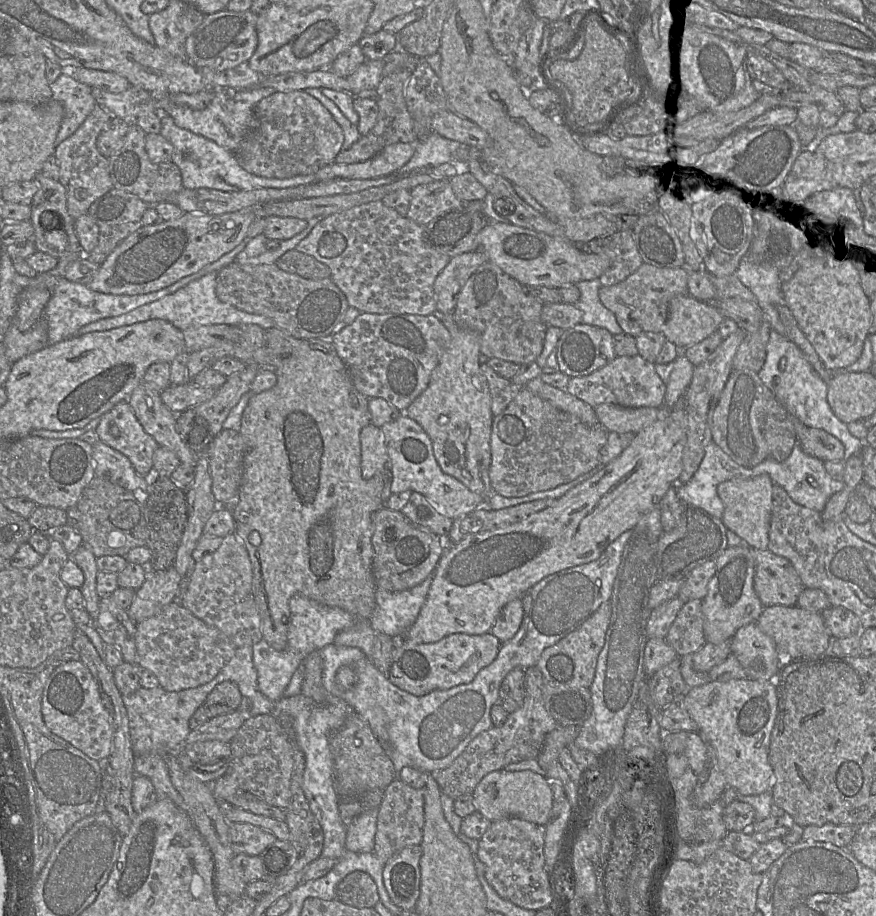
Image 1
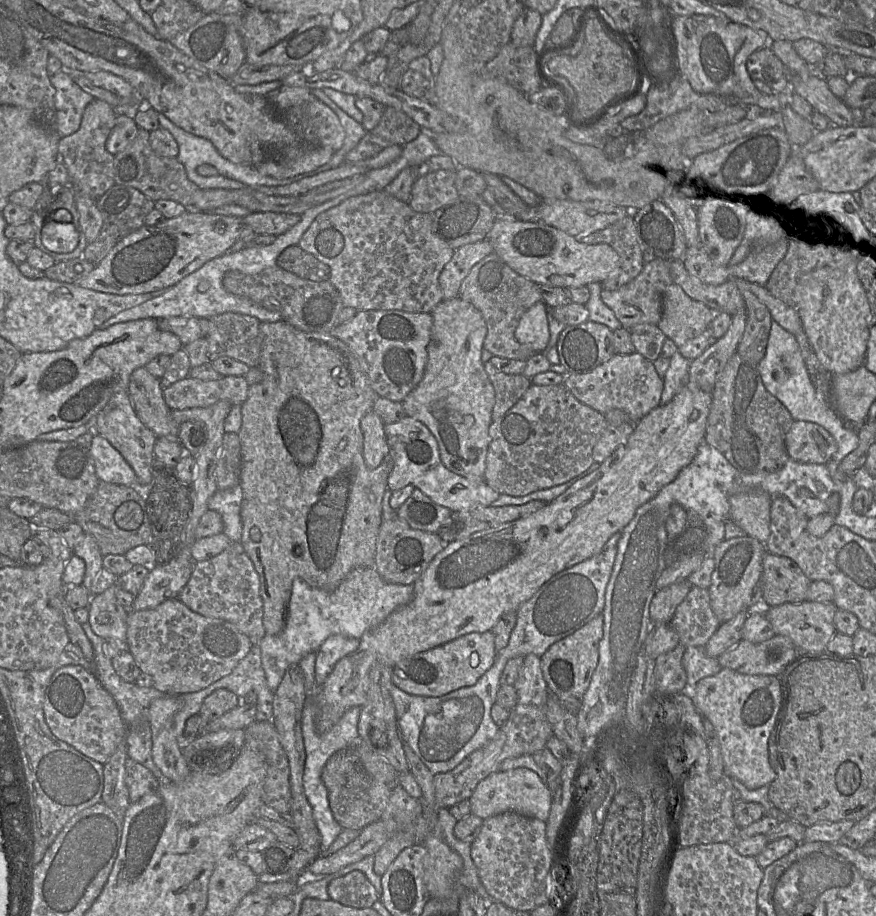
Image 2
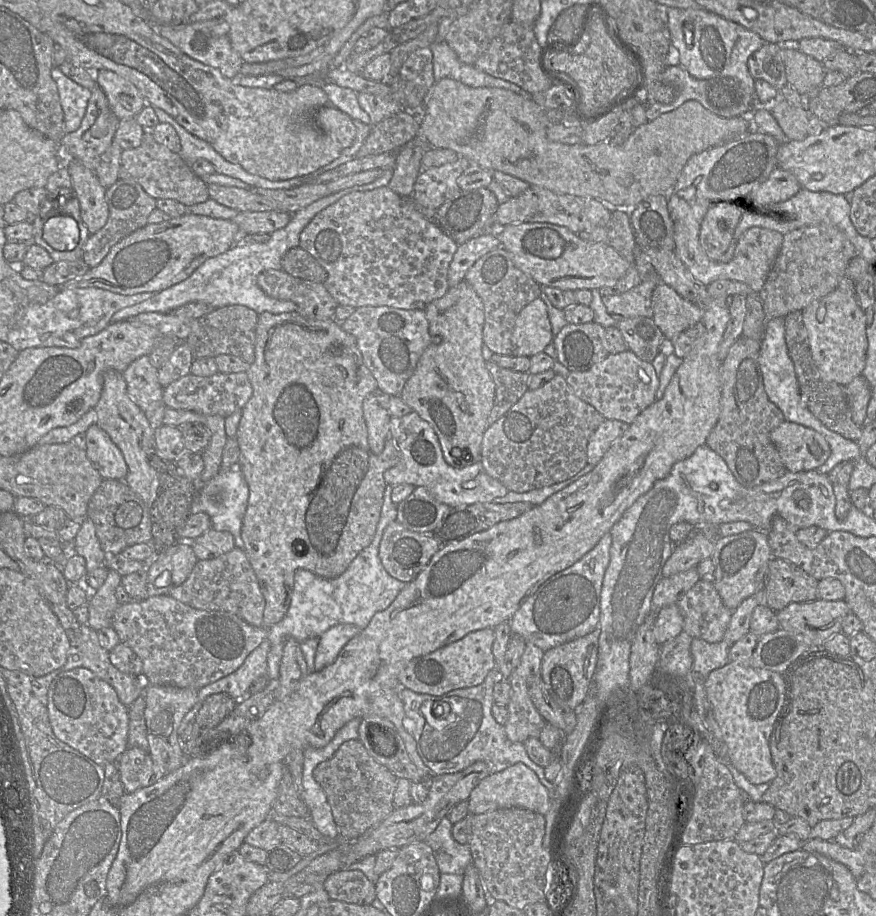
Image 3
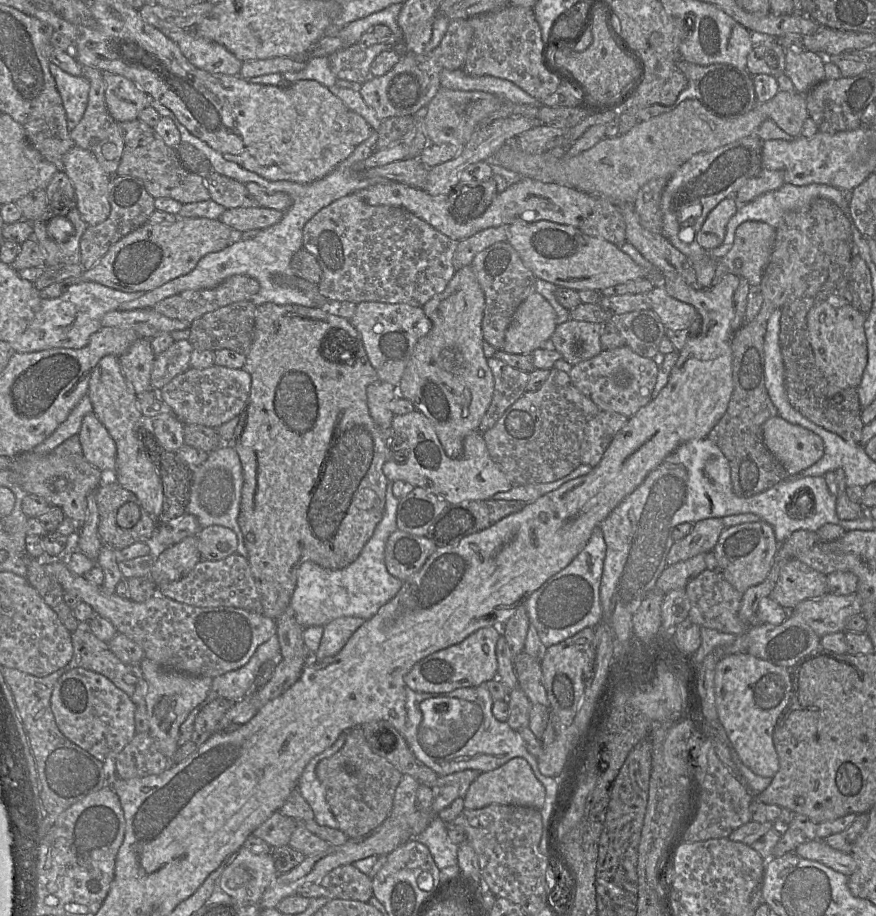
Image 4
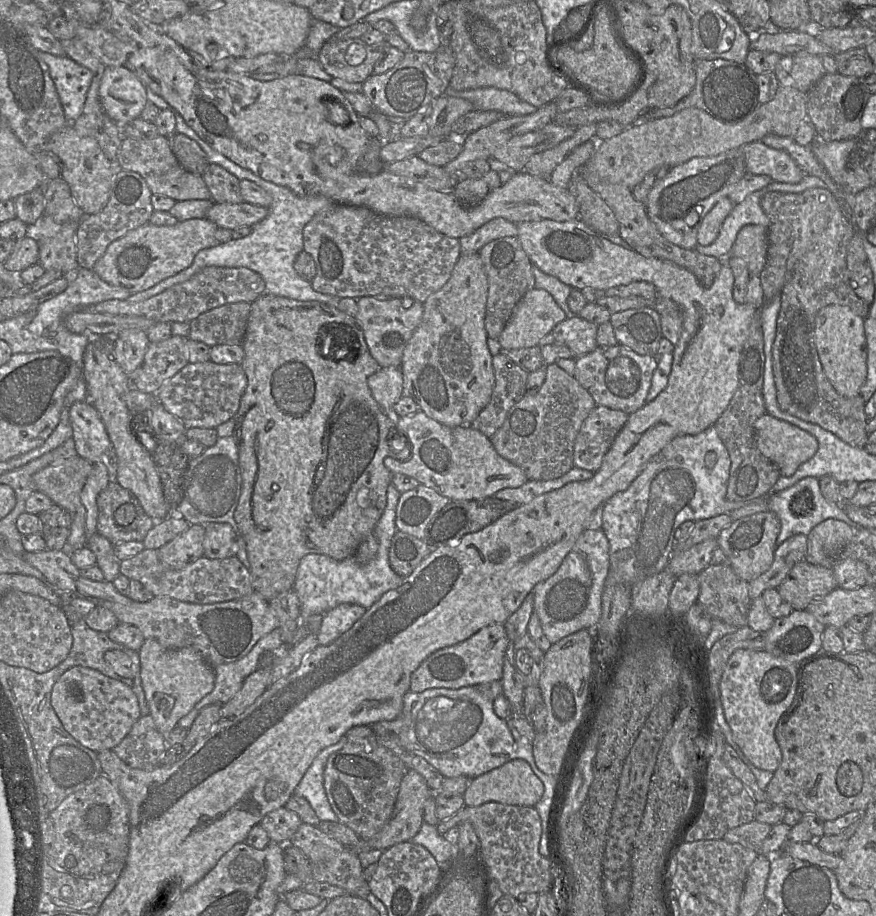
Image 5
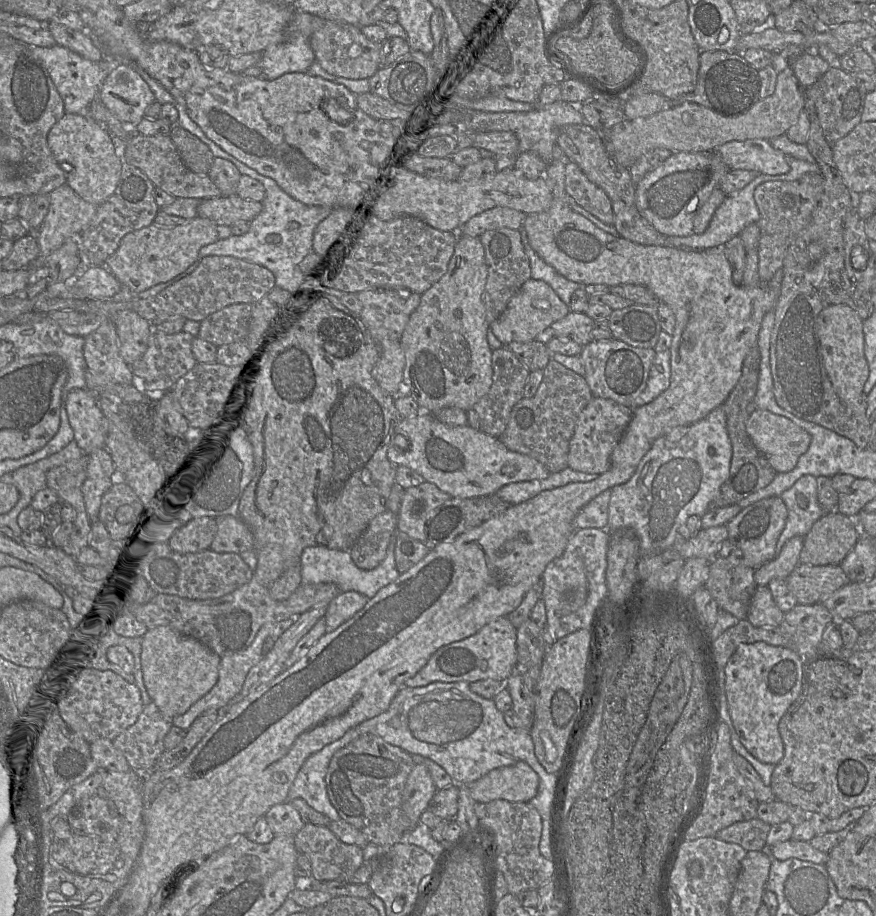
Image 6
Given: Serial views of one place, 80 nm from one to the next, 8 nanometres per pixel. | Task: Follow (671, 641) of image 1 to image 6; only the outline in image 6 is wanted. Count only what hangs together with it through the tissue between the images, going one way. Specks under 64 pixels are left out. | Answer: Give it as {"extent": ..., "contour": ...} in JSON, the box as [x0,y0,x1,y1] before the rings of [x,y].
{"extent":[705,557,755,620],"contour":[[[715,557],[705,587],[720,610],[738,620],[747,617],[751,598],[755,591],[755,569],[744,564],[741,557]]]}

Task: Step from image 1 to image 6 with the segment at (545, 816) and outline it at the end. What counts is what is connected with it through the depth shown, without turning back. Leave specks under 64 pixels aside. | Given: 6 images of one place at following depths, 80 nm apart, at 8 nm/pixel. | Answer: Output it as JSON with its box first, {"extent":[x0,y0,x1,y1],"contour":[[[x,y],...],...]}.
{"extent":[469,762,539,803],"contour":[[[525,762],[491,770],[469,785],[477,803],[493,800],[528,803],[537,794],[539,777]]]}

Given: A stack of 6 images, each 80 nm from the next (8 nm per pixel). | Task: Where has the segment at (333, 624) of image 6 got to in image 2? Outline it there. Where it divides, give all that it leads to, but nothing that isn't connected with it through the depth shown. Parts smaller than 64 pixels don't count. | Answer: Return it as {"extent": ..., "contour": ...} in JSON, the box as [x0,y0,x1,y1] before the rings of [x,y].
{"extent":[315,634,360,687],"contour":[[[341,634],[331,635],[323,642],[316,653],[315,660],[315,683],[317,687],[323,685],[336,663],[354,652],[359,643],[360,639]]]}

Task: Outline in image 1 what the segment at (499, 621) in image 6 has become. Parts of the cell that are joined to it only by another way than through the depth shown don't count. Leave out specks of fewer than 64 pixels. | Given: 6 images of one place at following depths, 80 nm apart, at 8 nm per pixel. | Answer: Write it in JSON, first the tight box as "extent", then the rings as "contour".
{"extent":[385,632,501,696],"contour":[[[491,632],[482,635],[456,633],[427,644],[397,639],[391,666],[385,675],[393,685],[414,696],[424,696],[434,690],[448,690],[471,683],[483,668],[496,659],[501,645]]]}

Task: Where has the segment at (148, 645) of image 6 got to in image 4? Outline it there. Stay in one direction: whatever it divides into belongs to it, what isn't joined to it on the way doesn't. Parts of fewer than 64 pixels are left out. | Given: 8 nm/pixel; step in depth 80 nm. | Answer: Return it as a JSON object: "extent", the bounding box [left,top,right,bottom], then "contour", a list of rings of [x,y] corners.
{"extent":[140,657,213,762],"contour":[[[146,657],[140,662],[140,668],[147,682],[146,707],[149,733],[158,750],[171,762],[179,748],[178,737],[181,724],[186,720],[190,712],[207,697],[213,679],[164,669]]]}

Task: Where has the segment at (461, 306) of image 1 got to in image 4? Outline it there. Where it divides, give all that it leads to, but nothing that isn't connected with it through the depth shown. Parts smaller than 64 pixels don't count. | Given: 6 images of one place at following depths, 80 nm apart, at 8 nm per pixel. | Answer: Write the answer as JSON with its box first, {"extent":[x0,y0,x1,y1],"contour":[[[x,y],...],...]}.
{"extent":[471,241,536,350],"contour":[[[508,241],[497,242],[479,252],[471,267],[485,295],[483,338],[495,349],[502,350],[505,333],[515,311],[530,294],[536,292],[536,277],[523,264],[518,252]]]}

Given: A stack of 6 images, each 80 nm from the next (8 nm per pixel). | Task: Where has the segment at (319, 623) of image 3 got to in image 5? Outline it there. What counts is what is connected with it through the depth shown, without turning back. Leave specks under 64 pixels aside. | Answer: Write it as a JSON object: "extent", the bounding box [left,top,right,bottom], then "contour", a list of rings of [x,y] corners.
{"extent":[292,482,403,618],"contour":[[[391,482],[387,489],[386,508],[373,532],[378,540],[378,551],[374,559],[369,563],[360,564],[354,556],[344,560],[335,560],[317,553],[307,554],[301,559],[292,589],[294,589],[299,599],[302,618],[314,614],[324,615],[343,603],[358,604],[368,609],[384,593],[396,589],[402,584],[403,578],[392,569],[389,562],[390,544],[394,534],[397,532],[396,509],[400,496],[401,493]]]}

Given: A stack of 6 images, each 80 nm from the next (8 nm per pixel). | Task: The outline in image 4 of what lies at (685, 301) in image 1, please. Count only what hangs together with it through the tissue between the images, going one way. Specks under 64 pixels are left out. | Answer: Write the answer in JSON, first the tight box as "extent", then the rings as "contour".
{"extent":[648,286,700,330],"contour":[[[655,286],[648,294],[652,310],[667,330],[685,329],[700,317],[692,305],[673,298],[663,286]]]}

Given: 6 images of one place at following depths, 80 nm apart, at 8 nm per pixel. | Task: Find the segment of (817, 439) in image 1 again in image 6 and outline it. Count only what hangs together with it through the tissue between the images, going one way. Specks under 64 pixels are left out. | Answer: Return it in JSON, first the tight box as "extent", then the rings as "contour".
{"extent":[746,410,811,473],"contour":[[[755,410],[746,421],[746,431],[754,446],[768,460],[776,473],[793,470],[798,459],[808,450],[811,443],[811,436],[808,432],[787,418],[767,410]]]}

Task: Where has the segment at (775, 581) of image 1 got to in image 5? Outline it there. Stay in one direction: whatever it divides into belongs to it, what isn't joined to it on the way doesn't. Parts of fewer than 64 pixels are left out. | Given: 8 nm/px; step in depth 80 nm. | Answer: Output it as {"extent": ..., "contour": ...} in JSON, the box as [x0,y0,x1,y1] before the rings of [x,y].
{"extent":[777,559,837,610],"contour":[[[803,559],[793,566],[777,590],[793,610],[803,610],[813,600],[826,596],[837,587],[832,568]]]}

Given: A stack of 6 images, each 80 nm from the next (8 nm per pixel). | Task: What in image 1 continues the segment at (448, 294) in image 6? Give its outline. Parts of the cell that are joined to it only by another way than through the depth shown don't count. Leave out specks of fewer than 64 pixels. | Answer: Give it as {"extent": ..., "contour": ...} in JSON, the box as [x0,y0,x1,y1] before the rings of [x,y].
{"extent":[404,314,496,500],"contour":[[[453,314],[440,317],[450,332],[451,341],[441,352],[427,387],[404,414],[418,422],[428,434],[442,471],[489,500],[496,494],[489,478],[490,438],[494,416],[488,381],[481,371],[480,335],[460,328],[454,321]]]}

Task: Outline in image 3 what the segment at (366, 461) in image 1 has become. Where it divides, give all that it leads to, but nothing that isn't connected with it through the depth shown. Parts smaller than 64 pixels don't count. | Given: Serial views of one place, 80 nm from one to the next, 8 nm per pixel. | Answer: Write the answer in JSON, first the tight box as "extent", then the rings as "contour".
{"extent":[363,390,391,454],"contour":[[[379,390],[367,395],[363,401],[363,415],[368,431],[368,444],[370,451],[380,454],[386,440],[390,438],[390,419],[388,413],[388,400],[391,396]]]}

